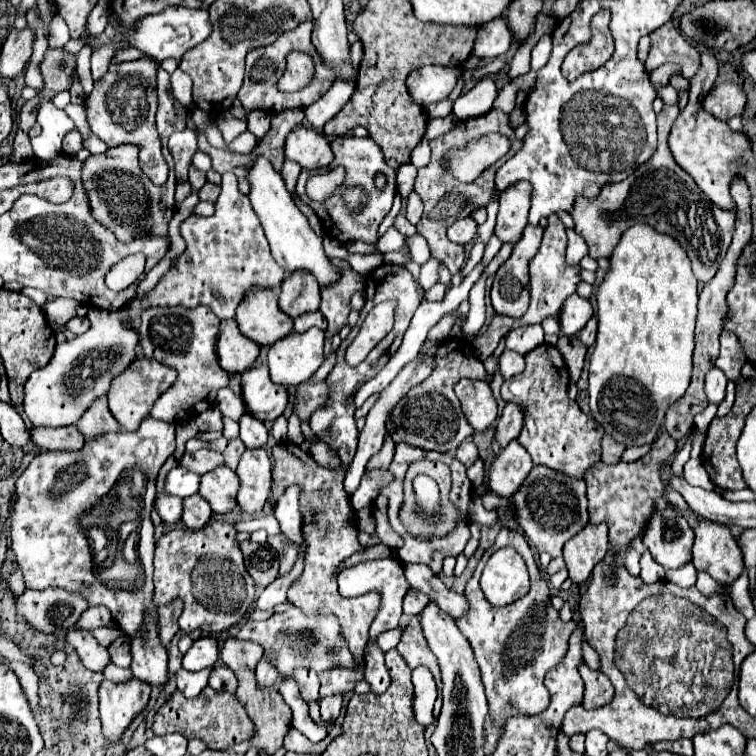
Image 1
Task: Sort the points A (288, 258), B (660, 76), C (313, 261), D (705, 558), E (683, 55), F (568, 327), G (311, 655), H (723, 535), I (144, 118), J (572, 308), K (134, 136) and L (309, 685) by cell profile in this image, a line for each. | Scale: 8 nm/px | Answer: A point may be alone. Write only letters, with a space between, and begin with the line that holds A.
A C
B
D H
E
F J
G
I K
L

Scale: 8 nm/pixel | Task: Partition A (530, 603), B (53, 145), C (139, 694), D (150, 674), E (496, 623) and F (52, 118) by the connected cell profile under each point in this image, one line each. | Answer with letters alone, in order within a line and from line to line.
A E
B F
C
D

